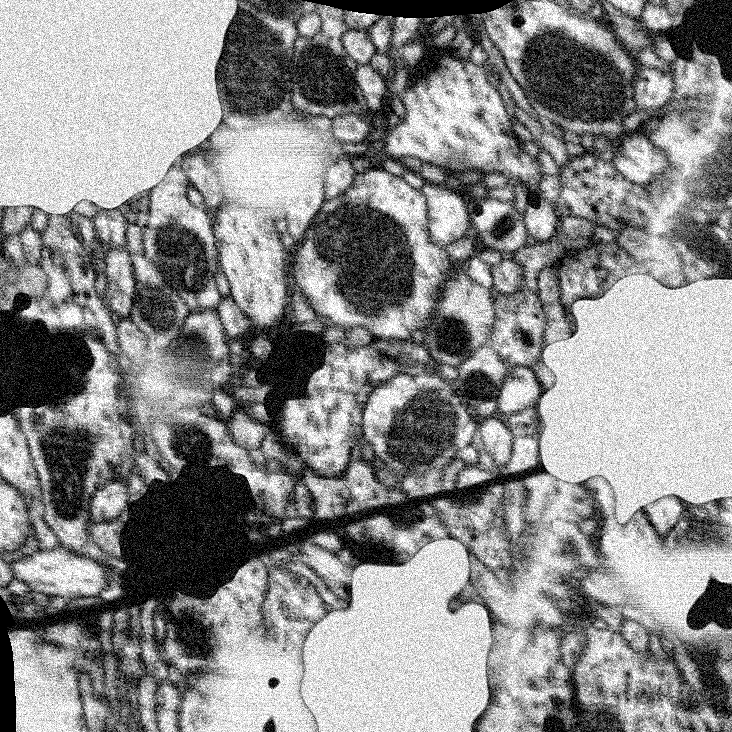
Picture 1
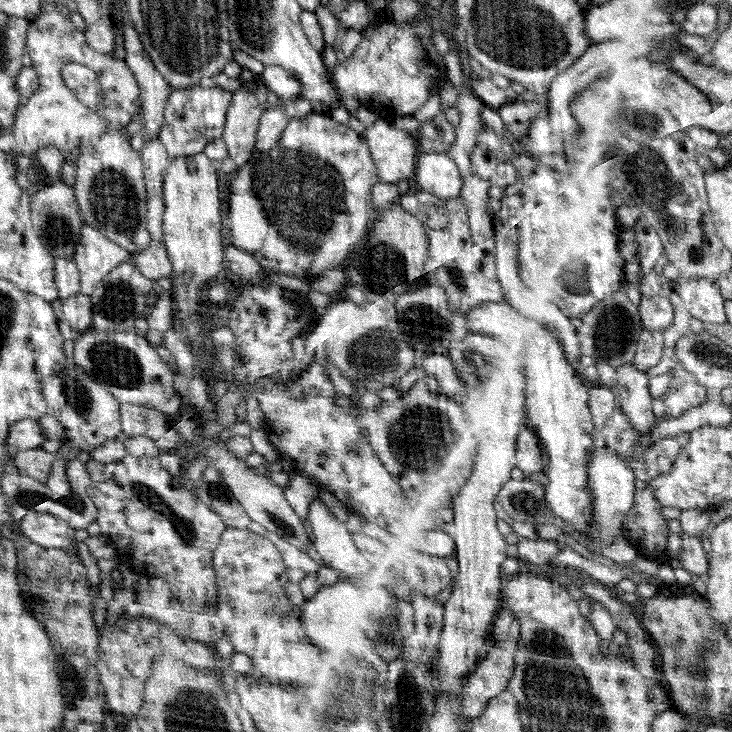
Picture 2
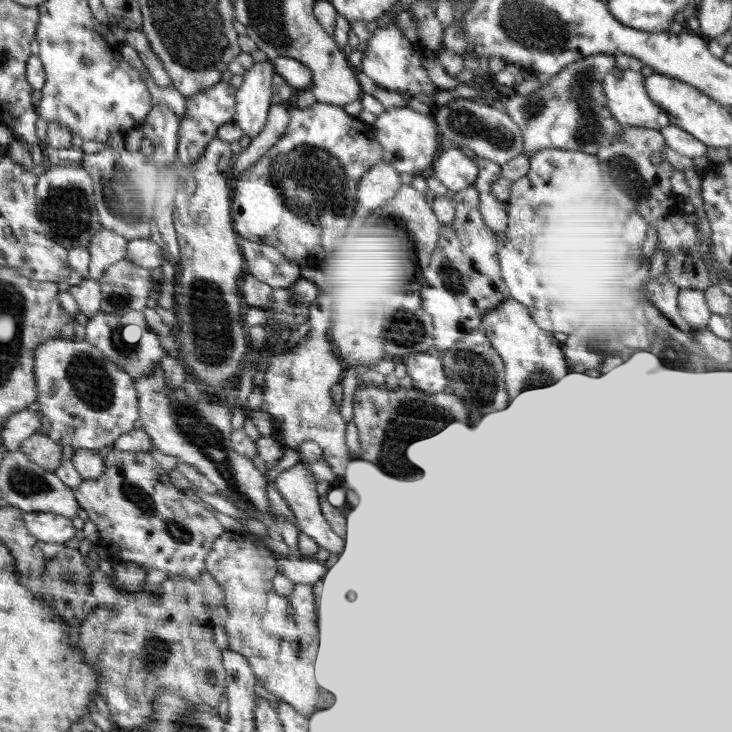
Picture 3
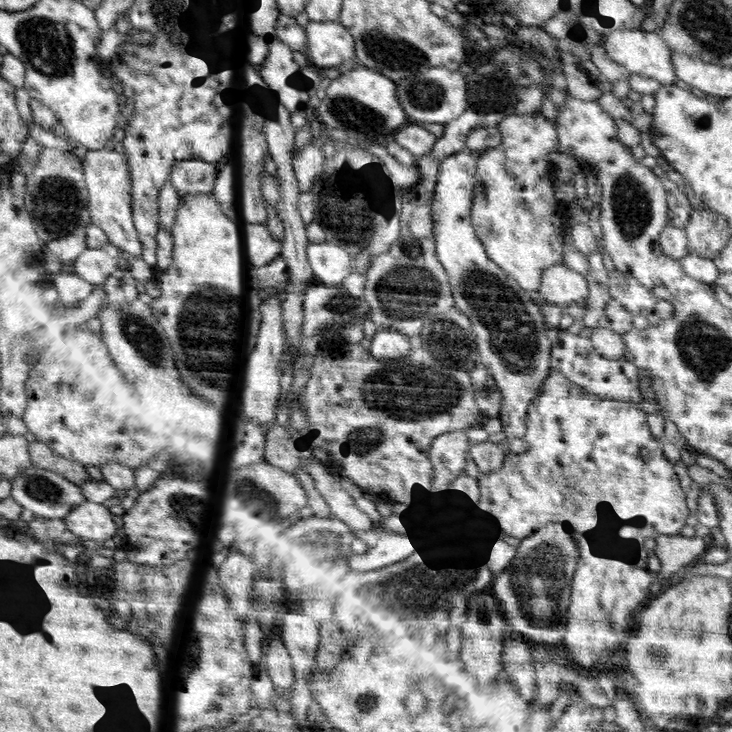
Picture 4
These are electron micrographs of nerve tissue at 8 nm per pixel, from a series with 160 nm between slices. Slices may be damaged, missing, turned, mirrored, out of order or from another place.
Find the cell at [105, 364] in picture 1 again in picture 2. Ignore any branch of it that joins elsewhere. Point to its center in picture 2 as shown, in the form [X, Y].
[2, 344]

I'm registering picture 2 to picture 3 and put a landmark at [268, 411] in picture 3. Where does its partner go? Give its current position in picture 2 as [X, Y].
[275, 412]

